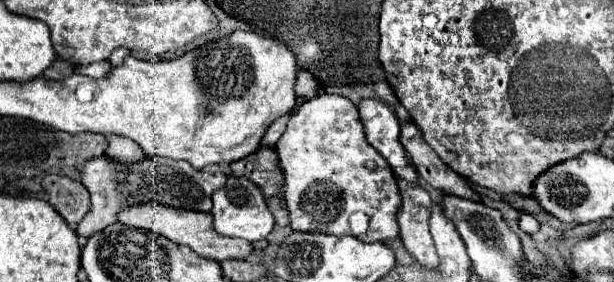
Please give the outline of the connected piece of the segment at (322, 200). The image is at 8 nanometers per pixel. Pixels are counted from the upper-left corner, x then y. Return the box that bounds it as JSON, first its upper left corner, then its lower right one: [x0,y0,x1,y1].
[275,93,401,243]

